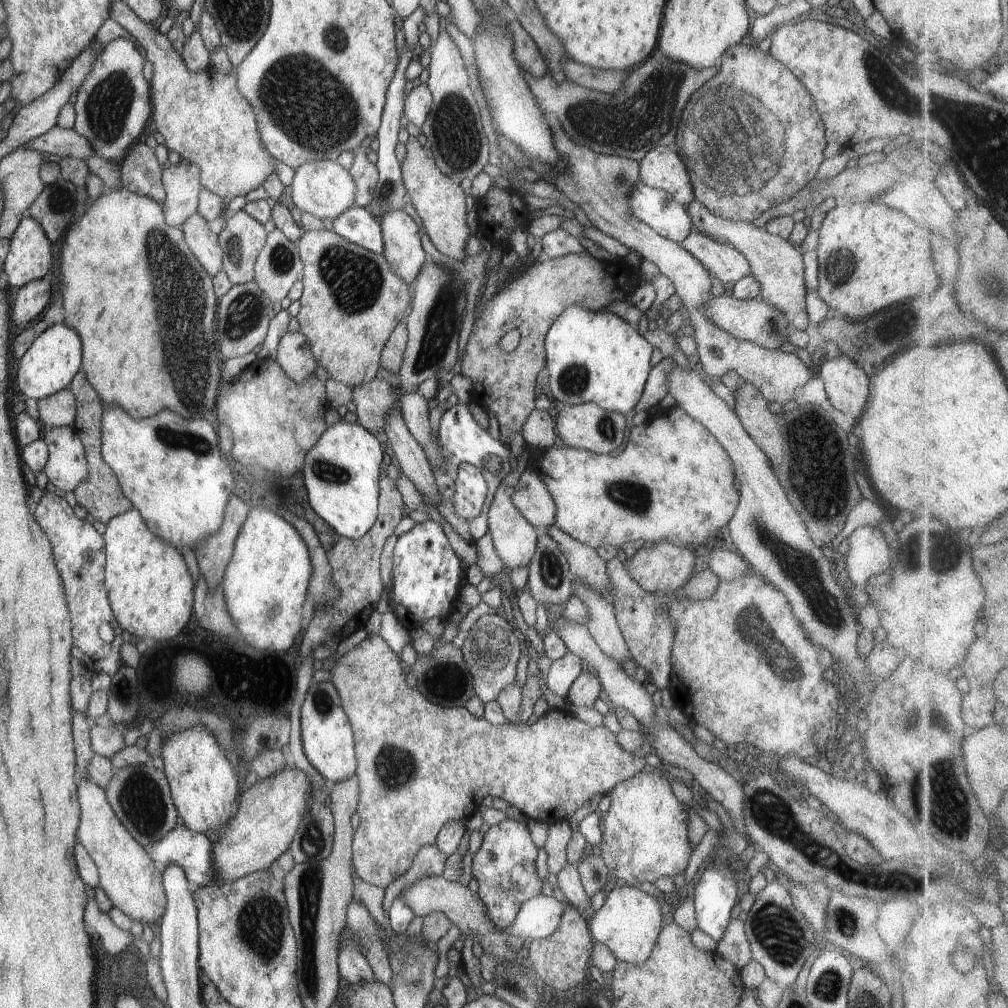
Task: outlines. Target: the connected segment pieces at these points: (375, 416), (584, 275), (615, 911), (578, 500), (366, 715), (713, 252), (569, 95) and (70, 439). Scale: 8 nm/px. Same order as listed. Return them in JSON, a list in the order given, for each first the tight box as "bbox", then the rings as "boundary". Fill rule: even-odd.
[{"bbox":[350,379,400,435],"boundary":[[[373,379],[353,387],[350,407],[355,411],[356,423],[372,435],[383,431],[384,412],[392,407],[400,410],[400,396],[396,399],[389,380]]]},{"bbox":[460,253,635,445],"boundary":[[[569,253],[562,257],[549,259],[541,257],[530,268],[527,268],[521,276],[505,283],[501,290],[488,300],[479,317],[472,324],[471,332],[465,346],[465,355],[461,361],[460,374],[463,378],[471,380],[473,402],[481,405],[485,410],[491,410],[498,422],[498,441],[508,445],[508,440],[513,434],[521,434],[525,419],[533,412],[534,398],[538,390],[535,387],[537,372],[544,366],[544,338],[548,328],[565,308],[571,305],[579,305],[595,312],[605,310],[605,307],[613,301],[625,301],[635,290],[635,282],[631,277],[633,269],[618,261],[604,262],[591,257],[589,253]],[[508,330],[520,332],[517,346],[509,352],[501,350],[499,339]]]},{"bbox":[588,884,661,965],"boundary":[[[626,884],[613,888],[607,894],[588,925],[593,940],[607,947],[618,961],[638,965],[645,962],[655,944],[661,928],[661,910],[651,894],[644,893],[633,884]]]},{"bbox":[527,404,738,553],"boundary":[[[676,404],[663,410],[655,418],[645,419],[637,426],[632,426],[628,435],[627,443],[620,455],[611,457],[609,455],[596,455],[583,449],[572,449],[563,446],[563,448],[549,448],[537,450],[527,447],[529,450],[529,464],[527,469],[535,472],[541,479],[541,482],[548,488],[551,498],[555,505],[555,518],[553,526],[568,534],[571,538],[579,541],[581,544],[590,546],[598,551],[606,551],[608,548],[619,547],[623,542],[642,542],[649,540],[652,543],[659,543],[660,540],[677,544],[678,546],[687,546],[693,551],[700,553],[701,550],[713,543],[717,543],[719,529],[726,526],[731,520],[738,503],[738,490],[733,487],[734,468],[729,455],[723,450],[723,447],[715,440],[715,437],[694,418],[691,418],[683,409]]]},{"bbox":[326,633,647,889],"boundary":[[[369,633],[358,646],[353,648],[353,650],[346,652],[346,650],[343,649],[344,648],[341,647],[341,649],[329,659],[326,663],[326,667],[331,672],[331,682],[334,684],[340,696],[340,705],[349,721],[354,740],[356,760],[354,775],[358,780],[358,803],[356,804],[356,813],[359,816],[359,823],[357,829],[352,834],[352,868],[355,874],[367,884],[373,884],[373,886],[385,889],[391,881],[400,877],[409,868],[413,857],[420,848],[434,844],[436,841],[436,834],[439,832],[443,823],[453,820],[463,820],[466,822],[468,818],[471,818],[471,816],[477,812],[477,808],[479,808],[480,802],[485,796],[503,798],[509,805],[515,806],[517,810],[520,810],[526,819],[532,818],[534,821],[540,821],[550,825],[555,821],[567,820],[575,810],[582,804],[585,804],[593,795],[602,796],[608,794],[614,787],[614,784],[647,768],[645,759],[638,755],[638,753],[623,750],[616,736],[612,734],[607,727],[603,725],[596,727],[589,726],[583,721],[577,720],[573,714],[570,714],[567,710],[549,708],[540,719],[537,719],[535,724],[527,726],[525,723],[521,722],[519,722],[519,724],[513,724],[506,721],[494,725],[484,717],[477,718],[469,714],[469,711],[464,706],[441,708],[438,704],[433,704],[430,700],[427,700],[415,686],[412,688],[407,686],[404,681],[405,672],[403,672],[399,665],[398,656],[395,652],[391,651],[391,648],[389,648],[379,635]]]},{"bbox":[681,230,750,283],"boundary":[[[692,230],[681,242],[717,280],[725,283],[738,281],[750,272],[748,260],[727,241],[715,240],[697,230]]]},{"bbox":[523,46,718,163],"boundary":[[[656,46],[638,68],[629,71],[623,86],[614,93],[592,91],[571,81],[557,83],[548,72],[535,78],[523,73],[536,103],[575,144],[602,155],[615,154],[639,163],[655,146],[669,146],[674,140],[682,108],[695,92],[718,71],[718,65],[694,69],[668,59]]]},{"bbox":[41,424,88,492],"boundary":[[[73,424],[41,430],[41,437],[48,450],[42,471],[57,492],[73,492],[88,471],[84,446],[76,435]]]}]

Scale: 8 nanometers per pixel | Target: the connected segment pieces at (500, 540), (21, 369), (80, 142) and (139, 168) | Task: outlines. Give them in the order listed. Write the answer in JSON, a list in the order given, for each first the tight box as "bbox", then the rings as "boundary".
[{"bbox":[487,467,538,568],"boundary":[[[511,467],[510,471],[501,479],[494,492],[488,513],[487,528],[495,554],[507,568],[527,567],[536,547],[538,531],[529,524],[523,515],[511,502],[511,493],[516,488],[516,482],[521,470]]]},{"bbox":[15,323,82,399],"boundary":[[[65,323],[47,327],[33,339],[31,346],[18,358],[15,384],[27,399],[42,399],[58,390],[65,389],[80,369],[82,346],[77,333]]]},{"bbox":[25,124,95,160],"boundary":[[[56,124],[47,132],[25,143],[27,148],[52,158],[75,157],[85,160],[95,156],[90,144],[75,129],[60,129]]]},{"bbox":[119,143,165,202],"boundary":[[[146,143],[135,144],[128,154],[119,160],[120,183],[137,196],[149,197],[155,202],[165,200],[161,182],[162,169]]]}]

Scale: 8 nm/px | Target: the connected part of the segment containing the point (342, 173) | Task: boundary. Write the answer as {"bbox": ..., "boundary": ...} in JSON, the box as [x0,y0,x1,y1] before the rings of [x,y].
{"bbox":[290,160,356,220],"boundary":[[[310,160],[299,165],[294,170],[290,186],[291,202],[298,210],[318,219],[331,218],[331,220],[352,205],[356,189],[349,171],[332,160]]]}

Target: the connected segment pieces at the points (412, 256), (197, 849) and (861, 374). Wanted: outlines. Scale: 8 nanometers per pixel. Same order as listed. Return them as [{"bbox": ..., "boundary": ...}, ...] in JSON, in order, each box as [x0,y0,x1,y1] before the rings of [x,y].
[{"bbox":[379,210,428,285],"boundary":[[[402,210],[389,211],[384,214],[379,220],[379,224],[384,242],[382,255],[387,260],[391,270],[409,285],[416,278],[422,268],[422,264],[428,258],[419,243],[419,228],[417,228],[411,217]]]},{"bbox":[147,821,215,887],"boundary":[[[180,821],[165,837],[147,848],[148,856],[159,872],[169,863],[181,865],[192,887],[215,885],[211,851],[212,843],[203,833],[190,831]]]},{"bbox":[816,355,868,418],"boundary":[[[841,355],[816,363],[829,404],[841,414],[859,418],[868,397],[868,375],[850,356]]]}]

